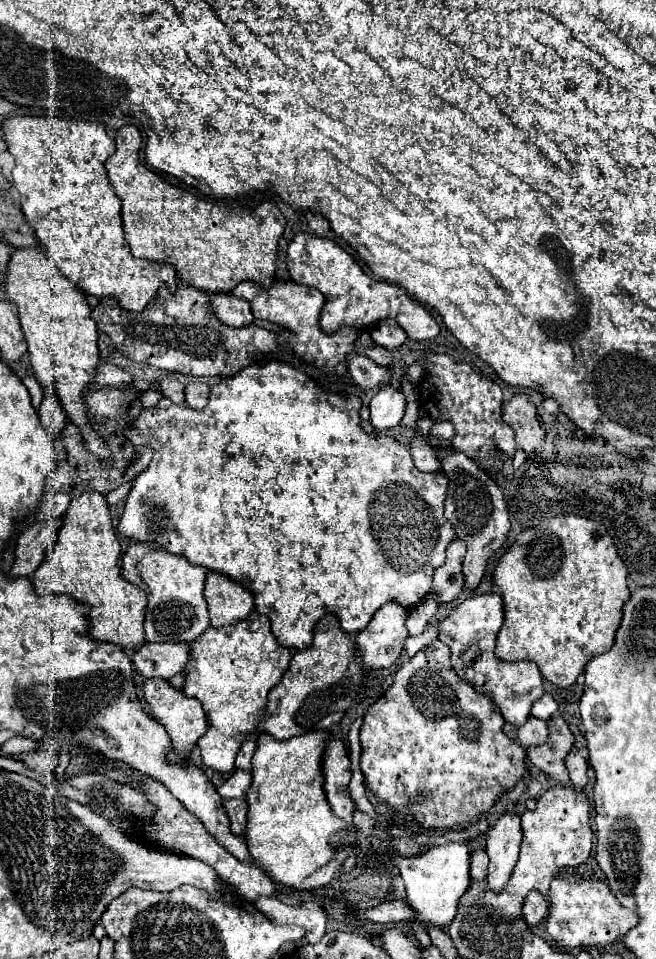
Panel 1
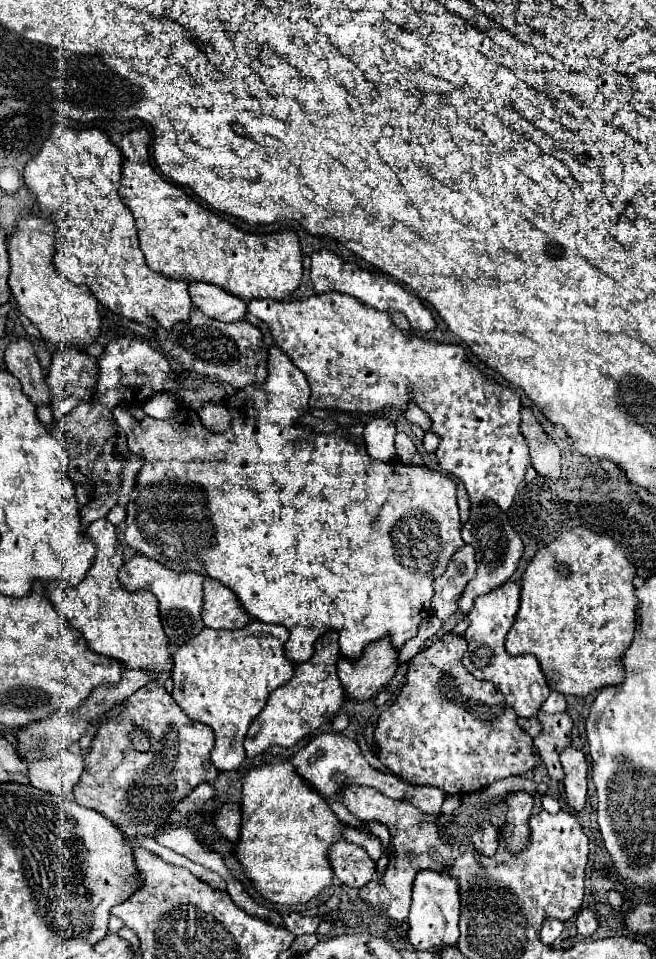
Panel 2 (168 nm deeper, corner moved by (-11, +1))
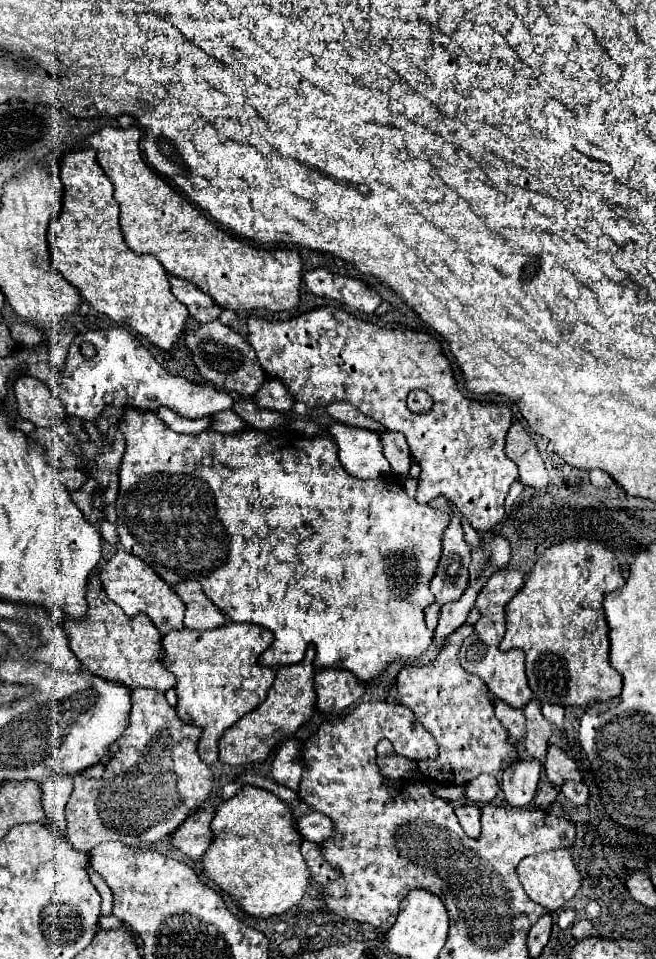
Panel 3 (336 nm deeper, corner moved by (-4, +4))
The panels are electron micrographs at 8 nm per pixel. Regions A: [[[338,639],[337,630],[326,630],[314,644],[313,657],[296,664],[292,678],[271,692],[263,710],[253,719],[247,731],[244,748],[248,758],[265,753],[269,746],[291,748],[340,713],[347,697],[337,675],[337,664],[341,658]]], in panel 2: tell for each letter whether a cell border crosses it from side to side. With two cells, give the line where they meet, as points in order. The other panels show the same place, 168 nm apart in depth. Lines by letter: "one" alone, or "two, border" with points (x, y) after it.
A: one

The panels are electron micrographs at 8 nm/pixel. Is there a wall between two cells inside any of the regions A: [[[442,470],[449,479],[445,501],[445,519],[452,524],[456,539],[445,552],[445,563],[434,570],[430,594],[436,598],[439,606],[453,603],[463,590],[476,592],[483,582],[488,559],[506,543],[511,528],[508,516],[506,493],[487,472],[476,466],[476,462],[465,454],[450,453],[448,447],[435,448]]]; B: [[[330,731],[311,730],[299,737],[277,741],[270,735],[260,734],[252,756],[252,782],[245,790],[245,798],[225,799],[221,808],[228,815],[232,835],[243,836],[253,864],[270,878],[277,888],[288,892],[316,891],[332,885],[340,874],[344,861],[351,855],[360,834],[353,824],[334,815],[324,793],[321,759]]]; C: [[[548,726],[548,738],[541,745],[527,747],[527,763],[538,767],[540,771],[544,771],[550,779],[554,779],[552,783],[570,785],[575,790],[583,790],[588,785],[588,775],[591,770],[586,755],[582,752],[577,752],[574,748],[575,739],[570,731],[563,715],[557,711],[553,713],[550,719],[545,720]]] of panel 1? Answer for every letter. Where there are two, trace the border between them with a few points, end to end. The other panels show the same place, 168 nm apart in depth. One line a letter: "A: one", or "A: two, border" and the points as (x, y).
A: two, border (456, 538), (459, 538), (466, 548), (461, 567), (462, 586), (464, 588)
B: two, border (245, 798), (246, 818), (243, 835)
C: two, border (573, 748), (563, 757), (569, 784)

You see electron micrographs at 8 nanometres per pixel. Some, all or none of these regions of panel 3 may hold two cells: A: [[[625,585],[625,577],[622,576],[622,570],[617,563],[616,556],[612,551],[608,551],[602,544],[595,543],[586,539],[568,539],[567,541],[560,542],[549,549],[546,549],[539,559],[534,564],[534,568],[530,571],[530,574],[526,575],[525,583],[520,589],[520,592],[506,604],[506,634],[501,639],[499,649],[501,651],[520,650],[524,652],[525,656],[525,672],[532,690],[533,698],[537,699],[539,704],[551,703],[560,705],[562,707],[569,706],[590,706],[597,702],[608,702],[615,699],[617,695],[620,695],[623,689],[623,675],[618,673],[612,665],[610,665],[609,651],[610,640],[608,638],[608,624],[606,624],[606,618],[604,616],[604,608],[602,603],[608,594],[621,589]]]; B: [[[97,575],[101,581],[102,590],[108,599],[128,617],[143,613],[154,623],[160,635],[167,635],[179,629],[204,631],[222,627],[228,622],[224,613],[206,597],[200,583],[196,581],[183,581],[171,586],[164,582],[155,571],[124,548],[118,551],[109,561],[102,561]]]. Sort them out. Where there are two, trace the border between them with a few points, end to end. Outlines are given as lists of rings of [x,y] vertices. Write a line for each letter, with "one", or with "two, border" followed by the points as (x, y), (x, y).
A: one
B: two, border (172, 586), (171, 588), (185, 605), (182, 617), (183, 627)

